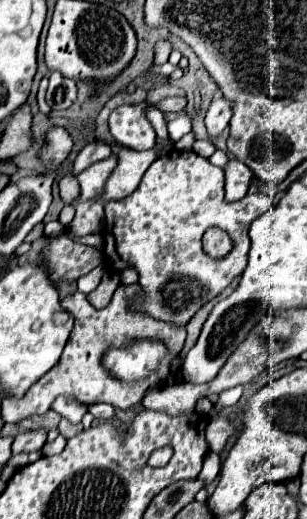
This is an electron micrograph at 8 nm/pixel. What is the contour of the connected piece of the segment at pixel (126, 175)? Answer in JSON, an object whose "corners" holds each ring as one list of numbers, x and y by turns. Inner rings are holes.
{"corners":[[112,143,112,151,118,155,118,167,106,181,102,199,122,199,130,195,140,183,148,165,156,159,156,151,132,151]]}

